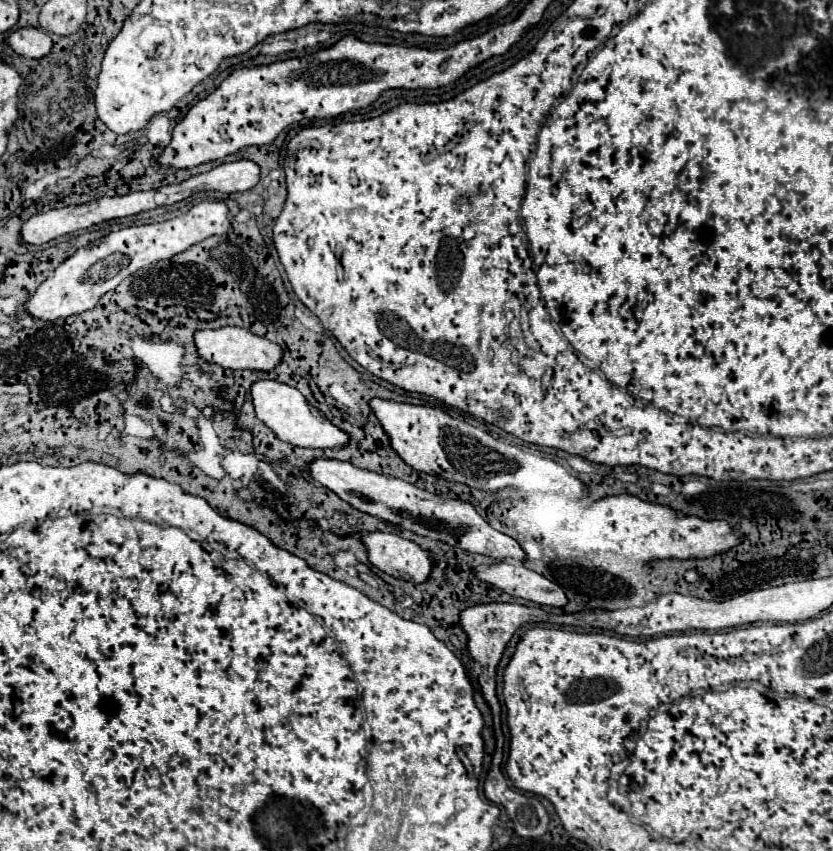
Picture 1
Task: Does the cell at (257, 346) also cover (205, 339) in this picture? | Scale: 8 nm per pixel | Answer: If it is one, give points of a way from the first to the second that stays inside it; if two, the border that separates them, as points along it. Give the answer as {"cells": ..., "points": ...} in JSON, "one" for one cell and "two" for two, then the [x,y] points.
{"cells":"one","points":[[231,346]]}

